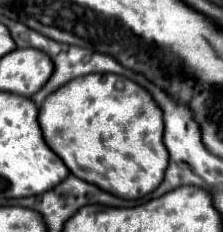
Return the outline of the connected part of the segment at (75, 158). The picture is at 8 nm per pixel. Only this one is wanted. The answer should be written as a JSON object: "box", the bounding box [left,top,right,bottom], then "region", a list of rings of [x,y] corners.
{"box":[39,74,169,200],"region":[[[87,74],[47,96],[39,110],[47,146],[65,160],[71,174],[119,198],[135,200],[153,192],[169,164],[163,144],[163,110],[151,96],[119,74]]]}

